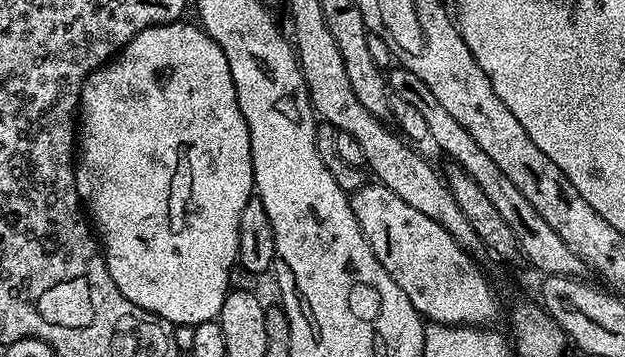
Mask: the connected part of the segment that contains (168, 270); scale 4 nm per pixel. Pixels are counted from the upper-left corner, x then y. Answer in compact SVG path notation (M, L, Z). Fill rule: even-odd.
M187 22L153 25L137 33L137 37L126 43L114 59L98 67L87 77L79 98L75 184L80 200L89 212L90 222L97 228L97 239L101 244L103 260L107 262L109 277L113 277L117 289L121 289L121 293L125 293L125 297L129 297L133 305L153 313L168 325L194 327L196 323L218 320L219 310L229 290L229 273L239 258L241 213L248 201L253 198L255 170L251 160L249 129L237 105L237 93L233 85L233 73L229 73L229 61L225 61L221 45L217 45L217 41L213 41L213 37L209 37L202 26Z

